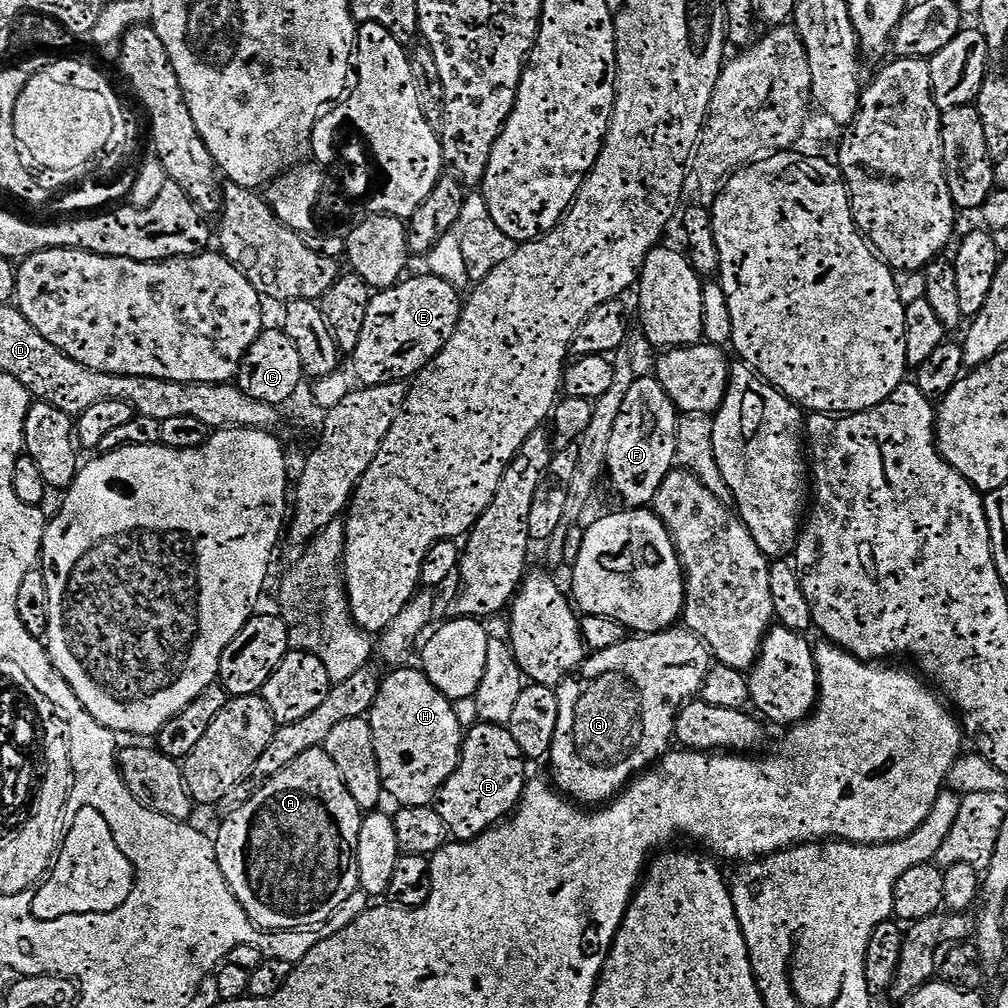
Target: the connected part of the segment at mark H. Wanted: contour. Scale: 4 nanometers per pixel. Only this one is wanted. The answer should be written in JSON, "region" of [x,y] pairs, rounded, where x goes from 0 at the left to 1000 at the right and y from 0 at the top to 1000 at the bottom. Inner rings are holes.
{"region":[[[397,661],[389,667],[380,672],[377,676],[377,684],[375,685],[375,692],[371,696],[367,713],[369,716],[369,727],[371,728],[371,744],[375,748],[375,760],[379,768],[379,776],[381,777],[382,787],[386,791],[390,790],[394,795],[392,796],[397,800],[419,800],[420,798],[428,799],[432,795],[437,782],[444,775],[446,768],[450,768],[450,764],[456,755],[456,744],[460,741],[460,731],[462,729],[461,723],[456,723],[456,710],[452,707],[453,699],[440,690],[431,681],[431,677],[427,677],[427,673],[416,662],[405,663],[406,661]]]}

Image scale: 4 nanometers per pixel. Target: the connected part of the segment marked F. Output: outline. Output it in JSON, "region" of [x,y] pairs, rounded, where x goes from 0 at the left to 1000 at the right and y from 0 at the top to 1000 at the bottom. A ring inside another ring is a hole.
{"region":[[[636,372],[625,383],[617,411],[609,419],[609,432],[605,434],[605,450],[601,461],[601,476],[620,496],[622,503],[635,506],[646,501],[653,490],[653,482],[669,466],[671,460],[671,419],[673,406],[661,391],[650,372]]]}

